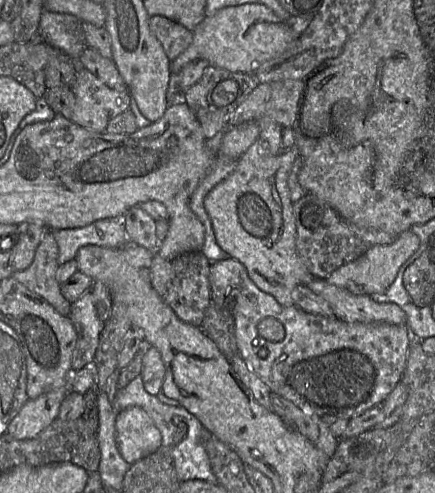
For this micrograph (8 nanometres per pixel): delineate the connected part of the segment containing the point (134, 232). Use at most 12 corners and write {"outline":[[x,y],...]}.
{"outline":[[139,205],[124,215],[127,236],[157,251],[156,220]]}

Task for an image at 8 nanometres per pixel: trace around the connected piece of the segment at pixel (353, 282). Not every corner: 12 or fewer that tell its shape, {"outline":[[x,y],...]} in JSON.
{"outline":[[407,230],[333,271],[327,283],[356,295],[384,292],[419,248]]}

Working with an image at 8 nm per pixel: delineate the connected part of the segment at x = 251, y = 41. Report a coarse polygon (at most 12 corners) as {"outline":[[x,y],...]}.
{"outline":[[268,7],[206,17],[171,61],[250,74],[296,36]]}

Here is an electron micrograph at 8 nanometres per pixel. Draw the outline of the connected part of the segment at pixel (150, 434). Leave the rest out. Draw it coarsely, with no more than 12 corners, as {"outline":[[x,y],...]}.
{"outline":[[132,406],[116,415],[116,442],[130,465],[155,453],[162,435]]}

